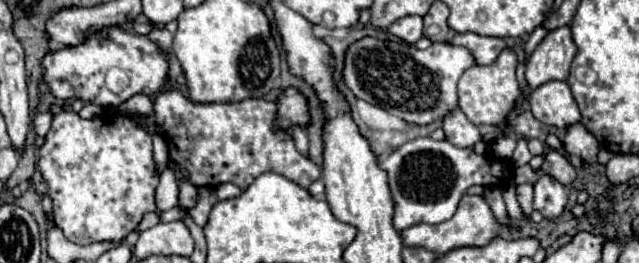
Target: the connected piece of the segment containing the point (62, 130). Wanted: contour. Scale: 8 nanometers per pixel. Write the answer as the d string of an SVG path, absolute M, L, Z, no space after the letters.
M76 112L54 116L52 128L46 134L44 144L38 148L38 170L42 172L48 194L54 202L56 226L74 244L92 244L102 240L122 242L146 212L158 210L154 192L160 174L152 156L152 138L126 114L104 112L90 120L80 118Z

